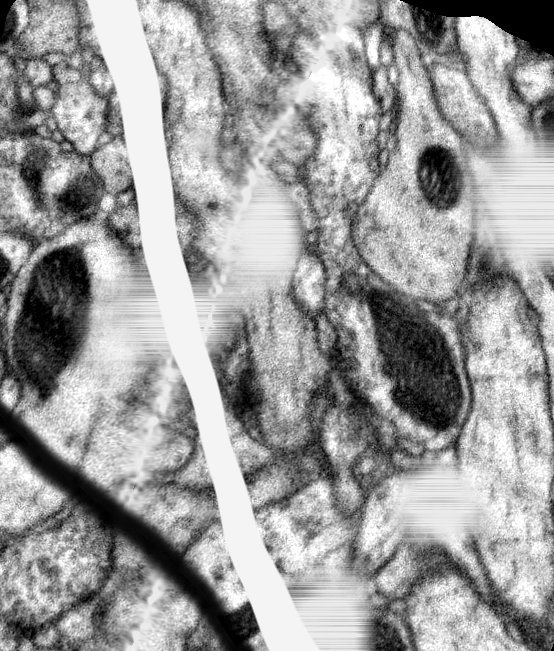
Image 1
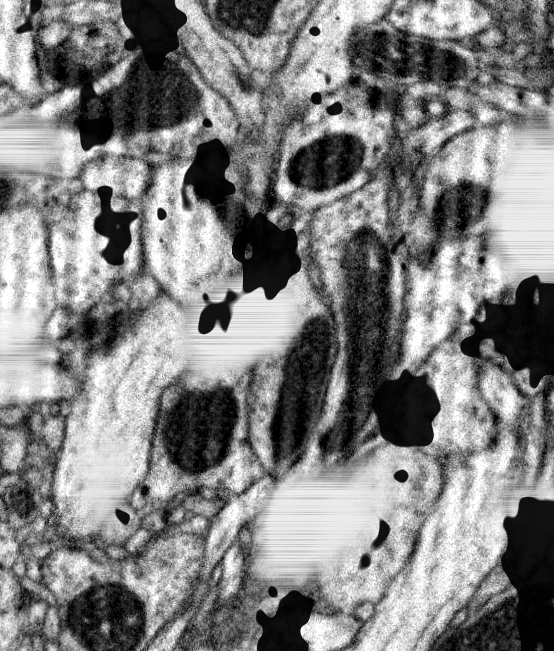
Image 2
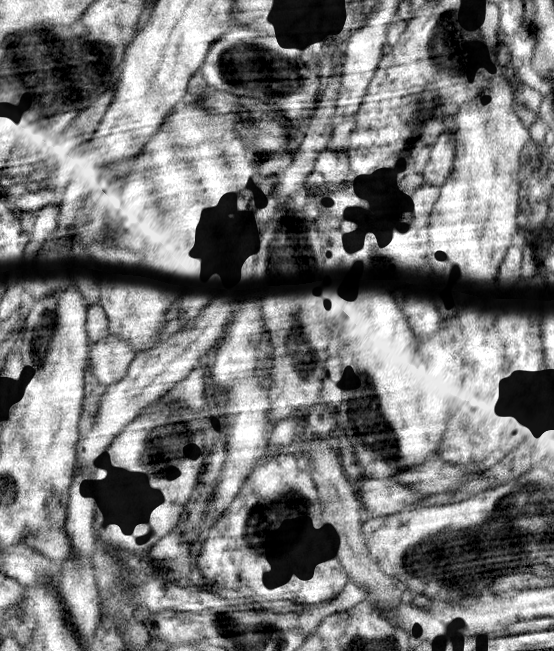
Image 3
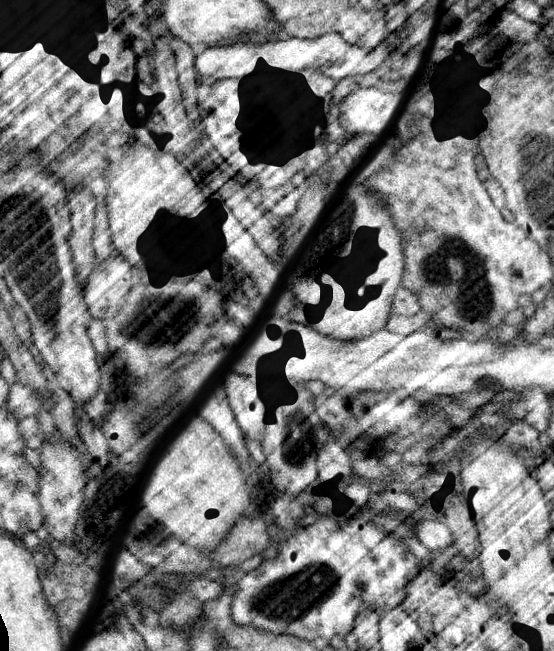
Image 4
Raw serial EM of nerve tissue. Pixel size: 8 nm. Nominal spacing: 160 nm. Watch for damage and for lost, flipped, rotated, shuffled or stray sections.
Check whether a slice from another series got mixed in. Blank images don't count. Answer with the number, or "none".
none

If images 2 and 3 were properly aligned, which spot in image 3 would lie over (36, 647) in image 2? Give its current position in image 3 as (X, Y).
(526, 24)

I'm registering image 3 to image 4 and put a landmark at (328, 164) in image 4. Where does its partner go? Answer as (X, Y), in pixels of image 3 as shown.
(329, 497)

